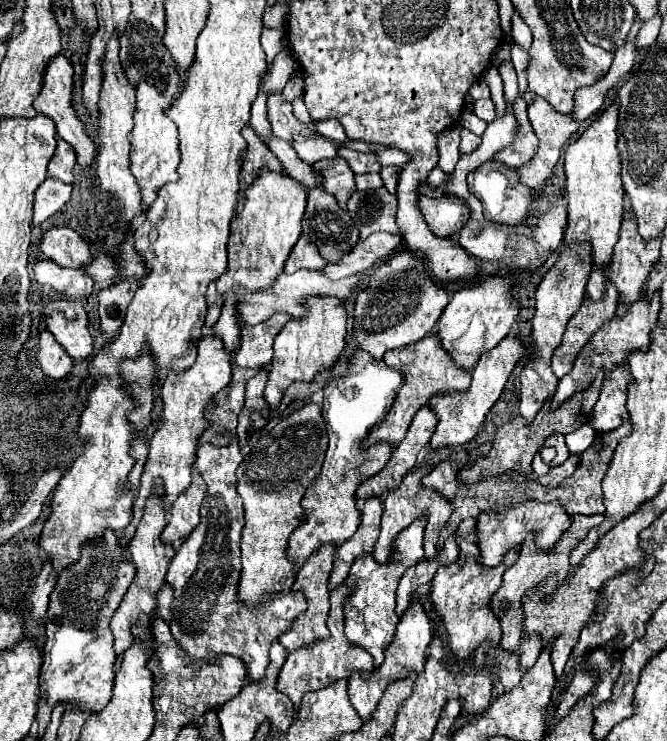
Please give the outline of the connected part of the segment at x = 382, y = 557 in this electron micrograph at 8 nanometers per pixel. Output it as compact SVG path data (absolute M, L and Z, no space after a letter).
M424 462L424 466L416 466L410 470L408 476L402 478L402 484L396 488L396 490L390 490L386 492L386 498L384 498L384 514L382 514L382 532L380 532L380 538L374 546L374 558L384 564L390 554L392 554L392 544L396 540L396 536L400 534L400 530L404 530L408 524L412 524L416 518L426 518L428 520L428 526L426 526L426 532L424 532L424 550L426 550L426 558L432 558L436 554L436 542L438 542L438 534L442 530L442 526L448 522L450 514L452 514L452 502L448 498L444 498L440 492L432 490L432 488L424 488L422 486L422 476L426 472L430 472L430 464Z

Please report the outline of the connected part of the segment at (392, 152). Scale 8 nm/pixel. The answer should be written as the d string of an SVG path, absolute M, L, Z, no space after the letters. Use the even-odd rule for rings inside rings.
M384 148L378 152L378 158L382 162L382 166L404 166L404 162L408 162L408 154L404 154L402 150L396 150L396 148Z

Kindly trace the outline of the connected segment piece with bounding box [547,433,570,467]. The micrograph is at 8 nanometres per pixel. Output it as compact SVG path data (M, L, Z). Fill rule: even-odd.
M554 433L549 436L547 440L557 440L557 456L553 460L553 467L565 462L569 458L570 453L565 444L564 435L560 433Z

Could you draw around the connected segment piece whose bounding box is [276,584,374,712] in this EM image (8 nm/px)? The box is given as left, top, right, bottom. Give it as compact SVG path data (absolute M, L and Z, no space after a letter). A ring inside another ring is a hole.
M342 584L330 592L330 604L332 604L330 618L328 618L330 636L316 640L314 644L300 646L300 648L292 650L280 670L276 686L282 694L286 694L294 702L296 712L298 712L300 700L306 692L320 690L336 680L342 680L342 678L350 678L350 674L354 670L360 670L362 676L368 676L370 670L374 668L374 658L366 650L360 650L360 646L352 646L352 642L348 642L348 638L344 638L344 602L348 602L348 586Z

